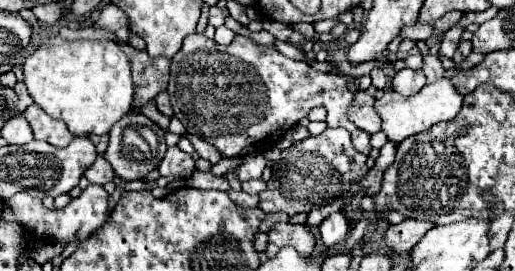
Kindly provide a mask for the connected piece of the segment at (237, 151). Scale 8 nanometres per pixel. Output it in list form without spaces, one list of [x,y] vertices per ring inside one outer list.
[[[199,33],[189,35],[181,51],[171,59],[167,93],[175,117],[187,131],[215,145],[223,157],[263,151],[317,105],[325,105],[328,127],[347,129],[353,147],[363,155],[371,153],[371,135],[358,129],[347,117],[355,95],[347,89],[343,75],[315,71],[303,61],[281,55],[273,45],[263,47],[243,35],[235,35],[231,45],[217,45]]]

